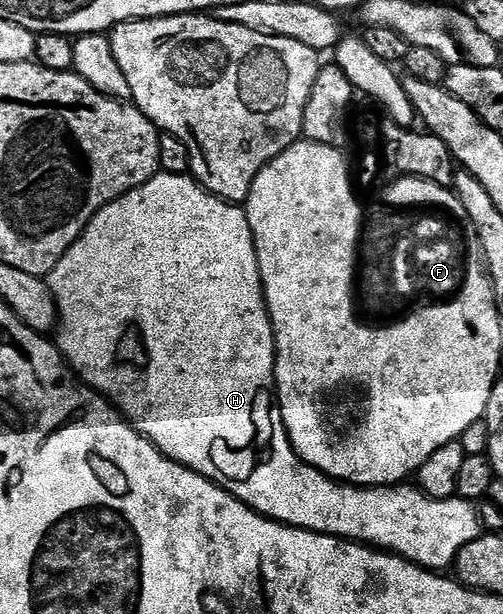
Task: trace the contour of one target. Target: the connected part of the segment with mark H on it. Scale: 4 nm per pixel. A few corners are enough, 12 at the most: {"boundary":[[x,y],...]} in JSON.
{"boundary":[[190,175],[97,211],[56,346],[250,508],[446,569],[478,508],[290,444],[245,210]]}

